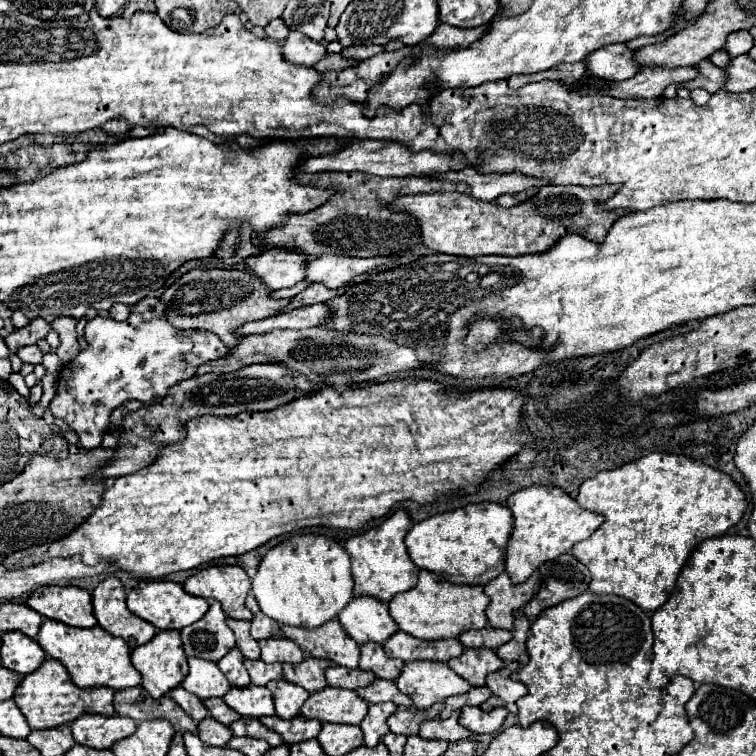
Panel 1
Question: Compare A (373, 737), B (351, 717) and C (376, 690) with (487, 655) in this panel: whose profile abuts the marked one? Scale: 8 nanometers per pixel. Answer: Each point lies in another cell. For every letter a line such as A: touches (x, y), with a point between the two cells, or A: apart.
A: apart
B: apart
C: apart

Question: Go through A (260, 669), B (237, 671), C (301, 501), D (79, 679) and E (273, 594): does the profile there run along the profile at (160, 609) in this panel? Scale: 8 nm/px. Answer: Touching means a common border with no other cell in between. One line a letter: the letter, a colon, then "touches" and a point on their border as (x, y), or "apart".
A: apart
B: apart
C: touches (152, 578)
D: apart
E: apart

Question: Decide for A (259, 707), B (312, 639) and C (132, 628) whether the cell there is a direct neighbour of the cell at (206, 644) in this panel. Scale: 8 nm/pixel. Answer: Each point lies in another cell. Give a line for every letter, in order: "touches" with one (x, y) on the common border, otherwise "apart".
A: apart
B: apart
C: apart

